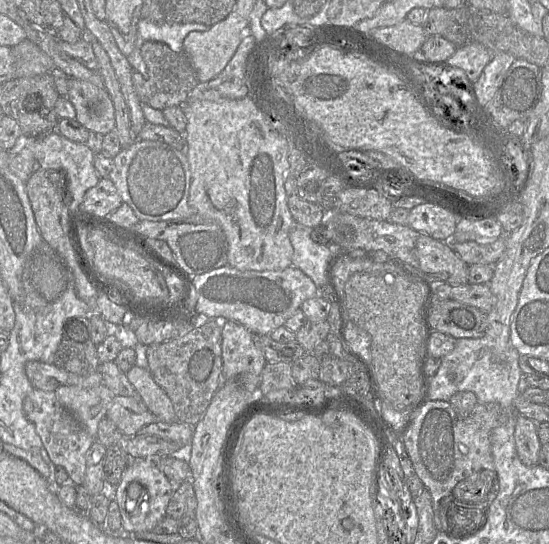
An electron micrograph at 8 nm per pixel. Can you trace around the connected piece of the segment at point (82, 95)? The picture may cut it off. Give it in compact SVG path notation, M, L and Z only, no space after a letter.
M70 77L67 99L76 110L76 120L89 131L106 135L115 129L115 110L105 88Z

